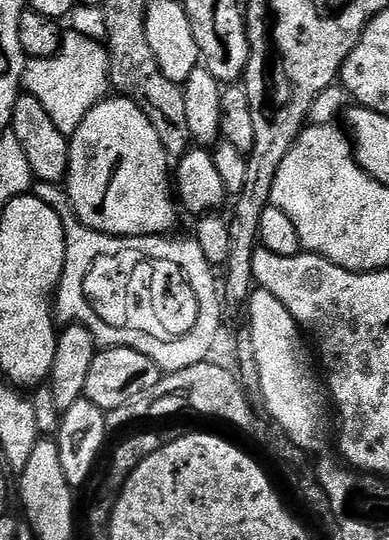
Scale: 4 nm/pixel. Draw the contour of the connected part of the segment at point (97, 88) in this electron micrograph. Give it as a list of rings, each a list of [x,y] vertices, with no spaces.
[[[69,30],[54,57],[28,59],[24,64],[22,87],[27,94],[38,97],[53,119],[58,133],[71,137],[82,125],[86,113],[102,102],[110,91],[108,78],[108,48],[80,31]]]

